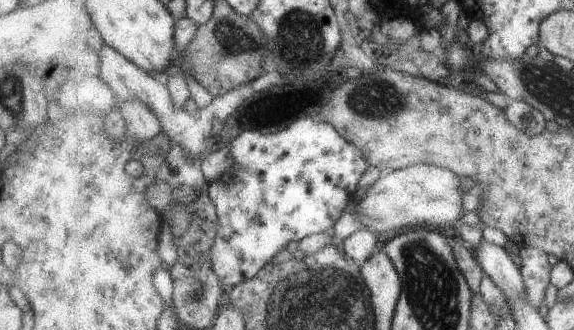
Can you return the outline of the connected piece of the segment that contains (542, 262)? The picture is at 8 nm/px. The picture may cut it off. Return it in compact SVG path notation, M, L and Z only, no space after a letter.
M523 246L519 256L522 259L522 273L528 285L528 297L534 307L545 301L546 289L553 283L553 265L545 249L536 246Z

